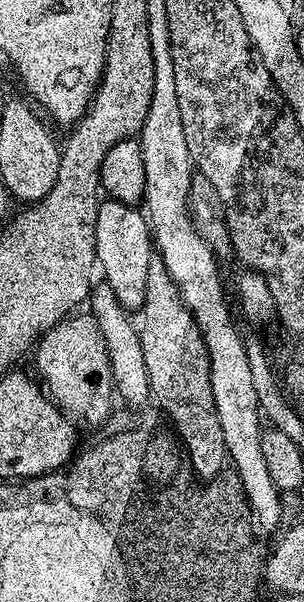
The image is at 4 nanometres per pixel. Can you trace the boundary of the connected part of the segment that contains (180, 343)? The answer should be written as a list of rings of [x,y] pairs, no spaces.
[[[153,257],[150,261],[150,269],[146,273],[146,297],[144,298],[144,305],[138,312],[138,330],[140,332],[140,344],[142,345],[142,353],[146,357],[146,373],[148,374],[148,390],[151,398],[156,399],[155,406],[159,408],[161,412],[170,420],[171,430],[174,432],[175,437],[182,444],[183,454],[186,456],[187,462],[197,476],[200,477],[216,477],[220,470],[223,469],[224,463],[226,467],[226,460],[228,459],[228,450],[226,445],[222,441],[222,425],[218,425],[218,413],[216,412],[216,406],[214,405],[214,389],[210,389],[210,357],[208,356],[208,350],[204,344],[204,334],[201,333],[198,325],[194,321],[194,317],[190,313],[188,306],[184,304],[184,298],[180,295],[180,290],[176,287],[176,282],[170,277],[170,273],[166,269],[166,265],[159,259],[159,257]]]

